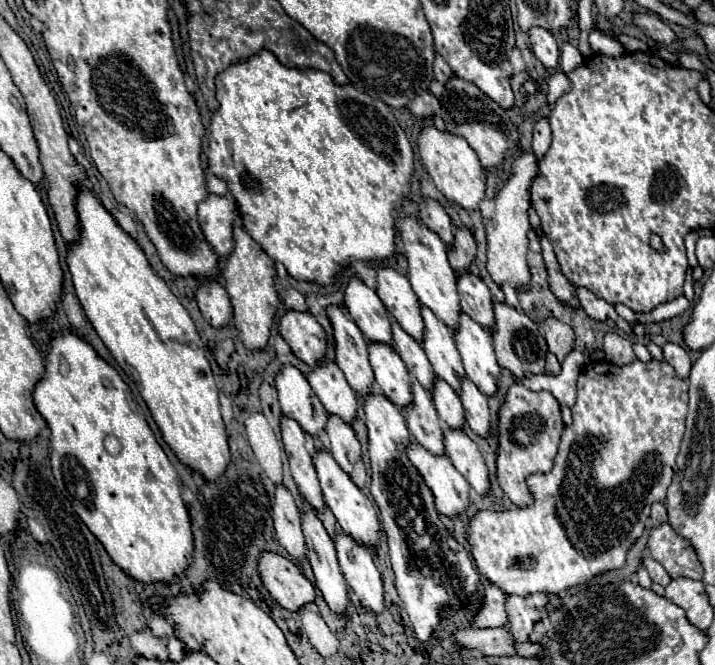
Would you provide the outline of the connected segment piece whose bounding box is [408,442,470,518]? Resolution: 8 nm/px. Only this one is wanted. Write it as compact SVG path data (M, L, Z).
M418 442L408 446L410 462L420 470L424 482L436 498L436 508L448 518L458 518L470 506L470 484L454 468L448 456L434 456Z

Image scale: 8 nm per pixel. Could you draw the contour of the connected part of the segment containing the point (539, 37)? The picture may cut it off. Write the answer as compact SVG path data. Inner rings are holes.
M532 28L528 32L528 40L534 46L534 56L548 68L548 70L556 70L558 68L558 58L560 58L560 50L558 44L554 40L554 36L546 30L546 28Z

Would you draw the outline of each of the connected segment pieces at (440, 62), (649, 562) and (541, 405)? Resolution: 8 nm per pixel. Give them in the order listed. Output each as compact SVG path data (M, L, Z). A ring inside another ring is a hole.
M436 54L436 62L434 62L434 76L440 84L446 84L452 78L452 70L450 66L444 62L444 58L440 54Z
M644 556L644 560L642 560L642 564L646 566L646 570L648 570L648 574L650 574L650 578L652 578L652 582L656 582L656 584L660 584L660 586L668 586L670 584L670 576L668 576L668 572L654 560L654 558L650 558L650 556Z
M512 384L508 396L500 408L500 428L498 428L498 482L504 494L516 506L530 506L534 502L532 492L528 492L526 478L536 472L548 472L556 458L560 436L564 432L564 422L560 414L560 404L550 392L532 392L522 384Z

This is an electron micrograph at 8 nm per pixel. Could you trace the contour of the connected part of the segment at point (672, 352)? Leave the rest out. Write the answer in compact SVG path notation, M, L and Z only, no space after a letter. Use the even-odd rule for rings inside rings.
M666 342L666 344L664 344L664 360L670 362L670 364L676 368L676 372L678 372L680 378L688 378L688 372L690 372L692 362L690 362L688 352L686 352L680 344Z

